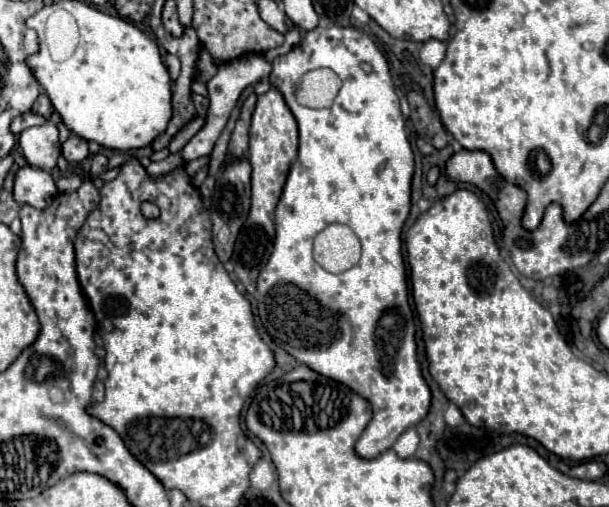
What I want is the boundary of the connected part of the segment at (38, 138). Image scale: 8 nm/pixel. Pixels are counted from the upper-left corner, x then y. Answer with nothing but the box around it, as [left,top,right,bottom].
[19,124,61,172]

